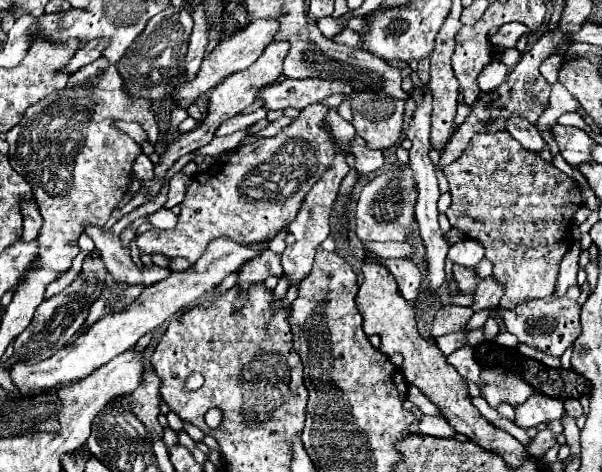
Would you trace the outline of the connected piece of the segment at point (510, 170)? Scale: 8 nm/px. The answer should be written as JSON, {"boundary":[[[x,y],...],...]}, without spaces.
{"boundary":[[[500,131],[500,133],[482,133],[482,135],[474,135],[474,139],[470,141],[470,145],[464,149],[462,157],[456,159],[452,165],[448,165],[444,169],[444,175],[448,179],[450,185],[450,193],[452,193],[452,205],[446,211],[446,217],[450,219],[450,225],[456,229],[462,229],[462,233],[474,241],[480,241],[486,249],[484,257],[488,257],[488,261],[494,265],[494,273],[492,277],[504,287],[504,295],[500,299],[500,307],[512,307],[516,303],[520,303],[520,299],[530,299],[532,295],[550,295],[554,293],[554,285],[558,279],[558,269],[560,269],[560,259],[564,257],[564,253],[570,249],[572,245],[572,215],[584,205],[582,201],[582,189],[580,185],[568,177],[566,173],[562,173],[560,169],[556,169],[552,163],[544,161],[540,155],[536,155],[534,151],[524,149],[512,135],[508,135],[508,131]]]}

